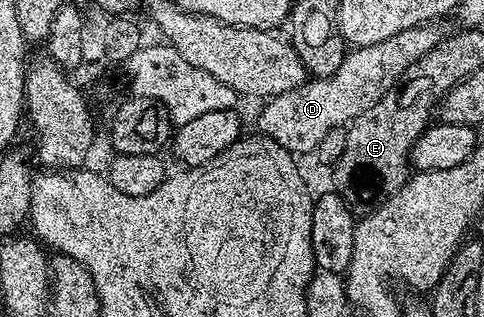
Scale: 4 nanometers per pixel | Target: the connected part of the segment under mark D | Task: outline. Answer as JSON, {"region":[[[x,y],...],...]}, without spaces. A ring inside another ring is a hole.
{"region":[[[427,24],[411,28],[410,30],[402,30],[399,34],[394,34],[391,38],[386,38],[383,42],[376,42],[373,46],[355,47],[351,49],[344,57],[344,60],[335,71],[334,75],[307,79],[305,83],[296,89],[286,91],[280,95],[271,97],[262,107],[258,116],[260,120],[259,131],[278,142],[288,152],[293,155],[302,156],[302,154],[310,155],[317,151],[322,142],[322,138],[330,130],[350,124],[360,113],[364,113],[374,102],[378,102],[392,88],[403,79],[404,72],[422,58],[426,51],[433,49],[434,46],[442,39],[435,25]]]}

